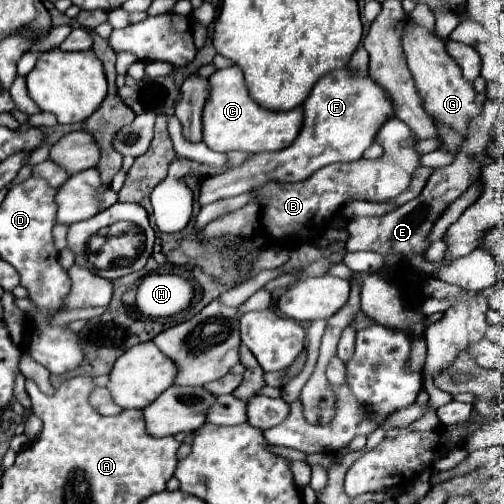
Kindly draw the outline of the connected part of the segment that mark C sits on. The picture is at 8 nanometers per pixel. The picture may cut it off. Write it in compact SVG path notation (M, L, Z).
M236 67L216 71L214 75L208 77L208 83L210 83L210 93L202 113L202 131L204 131L204 143L212 151L220 153L280 151L296 139L302 127L302 107L286 113L272 113L258 107L246 91L242 71L238 71Z

